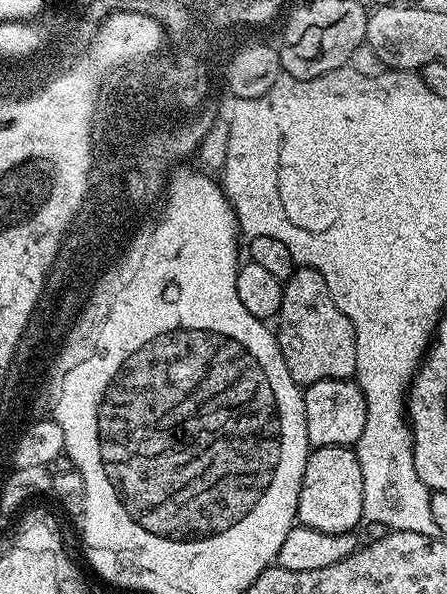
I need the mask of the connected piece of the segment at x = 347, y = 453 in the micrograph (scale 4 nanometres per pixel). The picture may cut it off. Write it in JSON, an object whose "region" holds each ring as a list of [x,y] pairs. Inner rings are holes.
{"region":[[[346,445],[312,448],[307,454],[305,475],[295,512],[298,524],[326,533],[349,533],[358,530],[363,515],[361,463],[354,448]]]}

